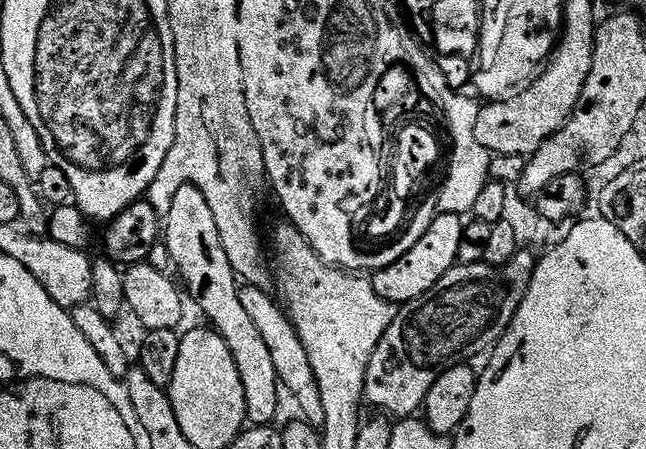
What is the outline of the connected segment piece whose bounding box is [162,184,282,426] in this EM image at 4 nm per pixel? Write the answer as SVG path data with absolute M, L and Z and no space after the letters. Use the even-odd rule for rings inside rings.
M183 184L178 194L174 194L162 220L162 244L168 247L169 258L180 271L182 284L184 279L186 292L188 287L189 294L196 299L197 306L209 320L205 321L220 333L226 346L230 346L230 354L234 354L234 362L242 378L242 390L246 394L248 420L256 426L271 425L280 408L282 385L275 374L270 347L266 346L265 339L258 334L253 319L239 301L238 277L232 271L230 258L226 258L218 226L214 226L214 214L210 214L210 206L206 206L202 190L192 184Z

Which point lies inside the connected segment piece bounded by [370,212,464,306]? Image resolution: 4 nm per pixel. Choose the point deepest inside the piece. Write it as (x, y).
(438, 250)

